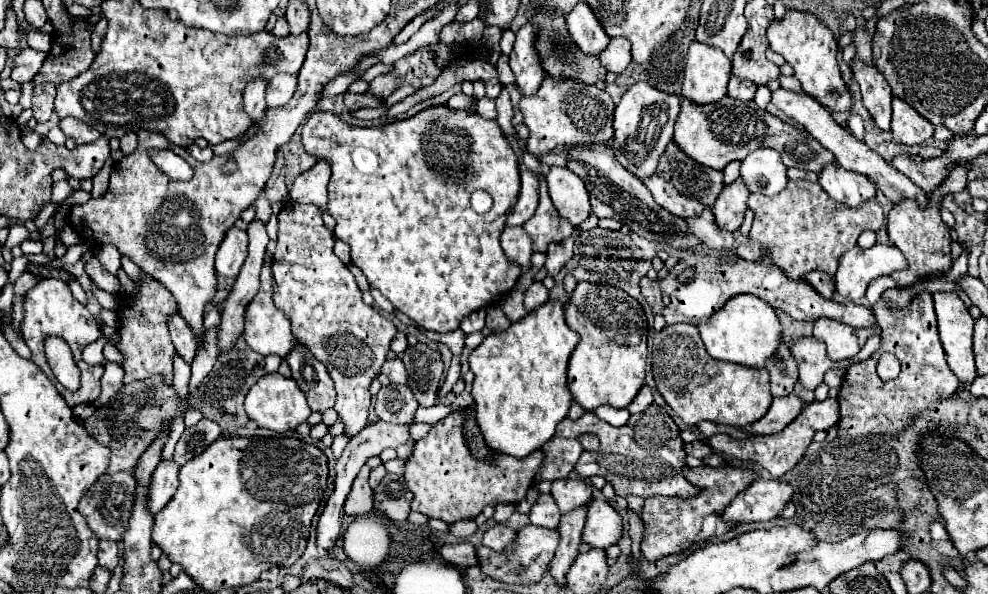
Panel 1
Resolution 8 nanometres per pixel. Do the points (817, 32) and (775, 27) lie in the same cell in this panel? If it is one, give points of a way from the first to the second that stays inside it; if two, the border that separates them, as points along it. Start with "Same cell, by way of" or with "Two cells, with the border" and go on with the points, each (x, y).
Same cell, by way of (817, 29)

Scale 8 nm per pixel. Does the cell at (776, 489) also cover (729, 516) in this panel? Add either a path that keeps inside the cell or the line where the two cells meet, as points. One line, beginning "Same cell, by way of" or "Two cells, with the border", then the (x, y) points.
Same cell, by way of (755, 516)

